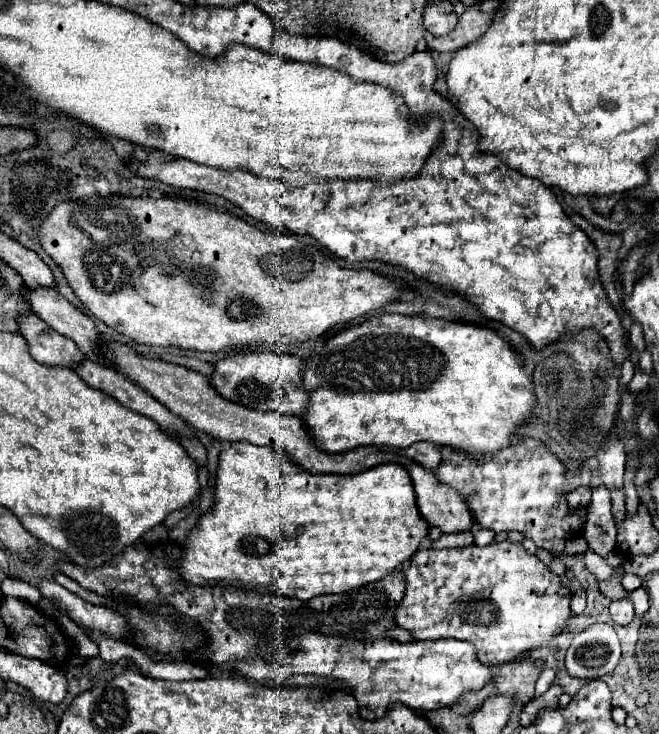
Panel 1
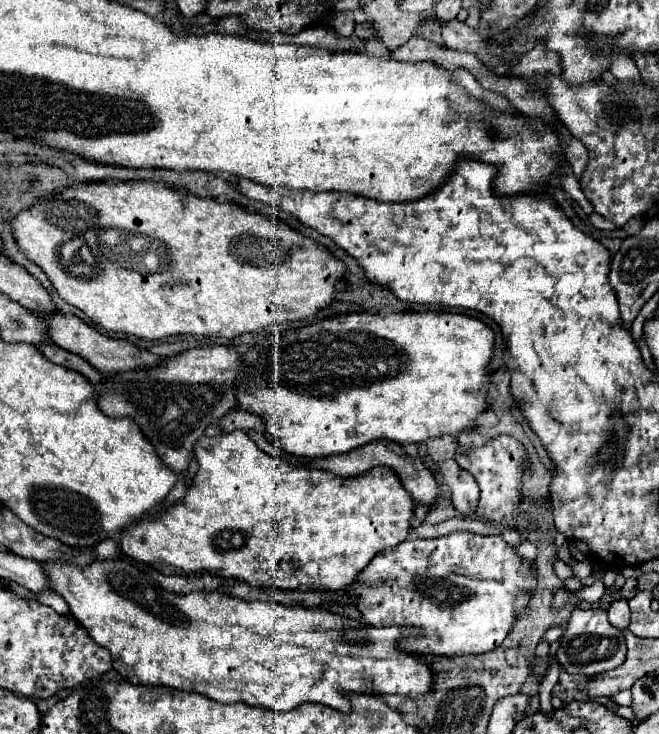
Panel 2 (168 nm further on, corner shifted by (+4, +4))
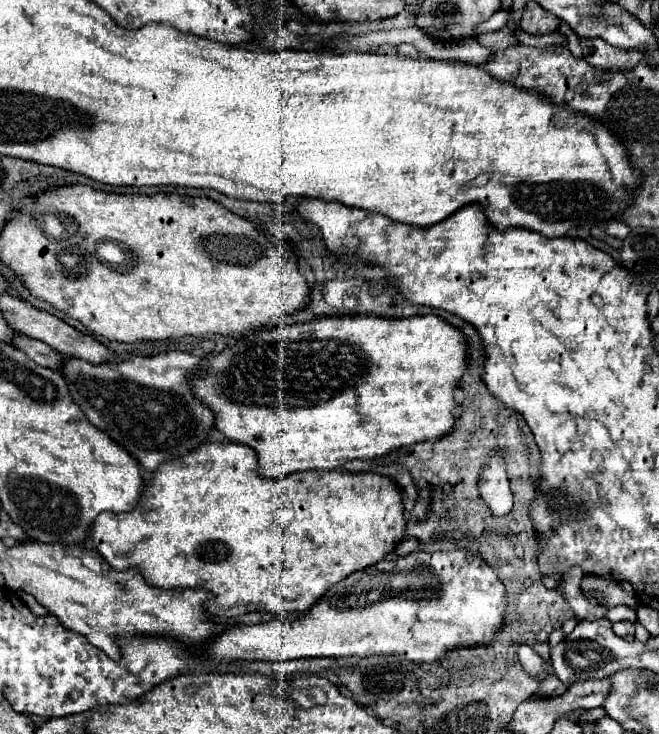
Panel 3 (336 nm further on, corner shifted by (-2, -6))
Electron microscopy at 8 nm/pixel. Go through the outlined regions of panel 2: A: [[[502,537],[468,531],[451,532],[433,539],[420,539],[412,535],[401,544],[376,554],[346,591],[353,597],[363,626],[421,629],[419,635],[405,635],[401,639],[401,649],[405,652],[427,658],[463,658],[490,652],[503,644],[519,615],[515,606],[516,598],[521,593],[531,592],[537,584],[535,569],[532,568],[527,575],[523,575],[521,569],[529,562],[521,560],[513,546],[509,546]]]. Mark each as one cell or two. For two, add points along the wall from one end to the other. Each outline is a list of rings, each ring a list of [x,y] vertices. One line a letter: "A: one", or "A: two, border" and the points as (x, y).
A: one

